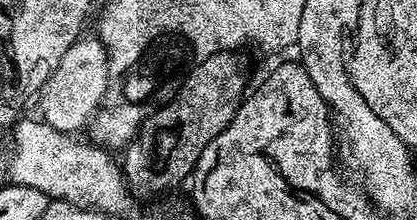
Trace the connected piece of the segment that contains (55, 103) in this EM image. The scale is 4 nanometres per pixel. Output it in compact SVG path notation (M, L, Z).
M95 37L80 38L68 48L60 60L60 66L50 76L42 88L38 98L38 107L42 112L41 117L54 129L67 134L77 133L90 122L94 113L101 107L100 101L107 88L107 80L112 73L109 66L109 52L105 45L98 44Z

